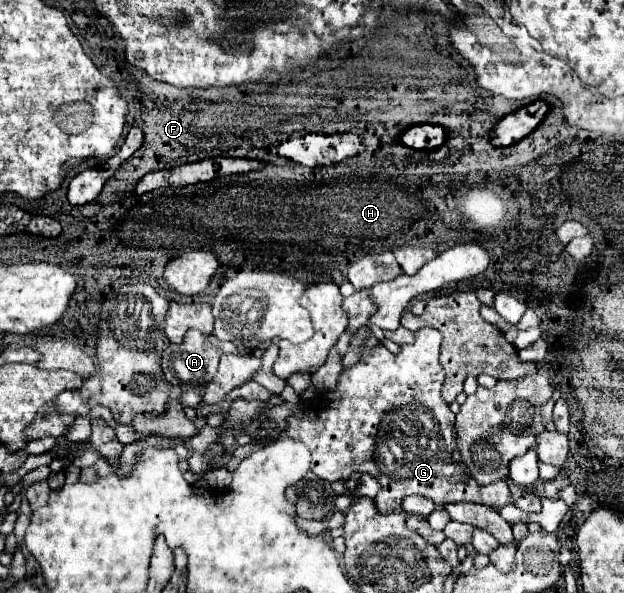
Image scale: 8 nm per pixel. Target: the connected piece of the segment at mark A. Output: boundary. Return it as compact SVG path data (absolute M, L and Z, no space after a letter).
M189 330L183 338L183 344L169 345L162 354L161 367L165 378L175 384L175 386L181 386L183 390L183 384L187 388L187 394L197 394L197 398L201 398L201 394L205 392L205 386L207 382L211 382L211 378L215 376L215 370L217 370L217 364L219 364L219 358L223 354L247 354L245 348L237 348L235 344L231 342L221 342L219 338L215 338L213 334L206 336L201 334L199 330Z

